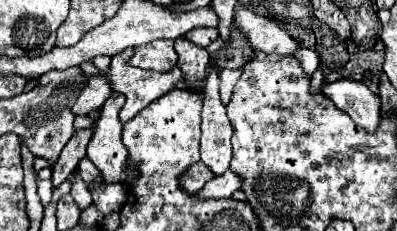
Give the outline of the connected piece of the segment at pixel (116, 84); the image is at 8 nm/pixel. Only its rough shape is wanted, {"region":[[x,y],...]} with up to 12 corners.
{"region":[[131,48],[113,56],[107,72],[81,64],[87,78],[105,76],[125,94],[123,124],[181,80],[181,70],[149,72],[125,64]]}

